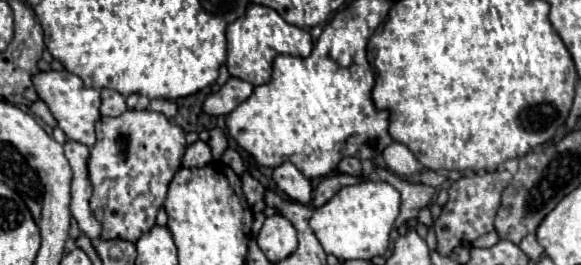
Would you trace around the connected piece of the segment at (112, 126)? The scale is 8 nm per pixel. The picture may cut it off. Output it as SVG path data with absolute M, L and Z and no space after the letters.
M128 110L118 118L98 120L96 144L88 158L88 174L94 188L90 208L104 226L104 238L136 242L154 226L168 184L182 164L184 146L186 140L182 128L160 112Z

